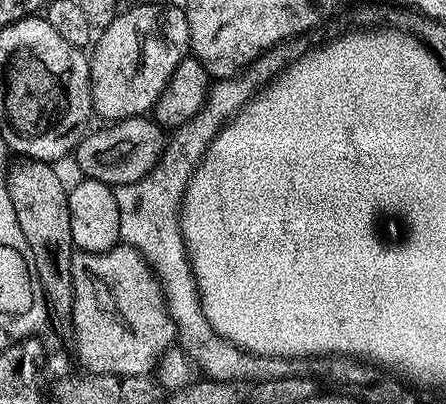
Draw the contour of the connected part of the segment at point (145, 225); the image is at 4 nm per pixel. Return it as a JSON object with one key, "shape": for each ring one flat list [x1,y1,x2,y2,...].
{"shape":[[298,35,287,41,280,41,278,45,273,45,259,54,235,75,216,78,209,86,209,94,200,111,191,119,187,119,187,123,168,134,165,150,161,152,156,167,143,179,116,186,115,189,119,203,121,241,132,249,138,249,142,259,153,268,157,282,161,285,161,294,165,296,169,318,177,328,176,344,188,355,190,362,200,372,202,369,205,372,202,374,211,381,274,381,287,379,298,372,296,360,284,357,254,357,252,353,246,353,244,349,223,339,213,330,211,323,207,323,207,315,203,315,201,297,197,294,193,268,189,266,189,256,185,254,180,215,181,200,185,197,187,183,222,125,232,121,234,115,292,61,298,61,310,48,309,39,308,36]]}

